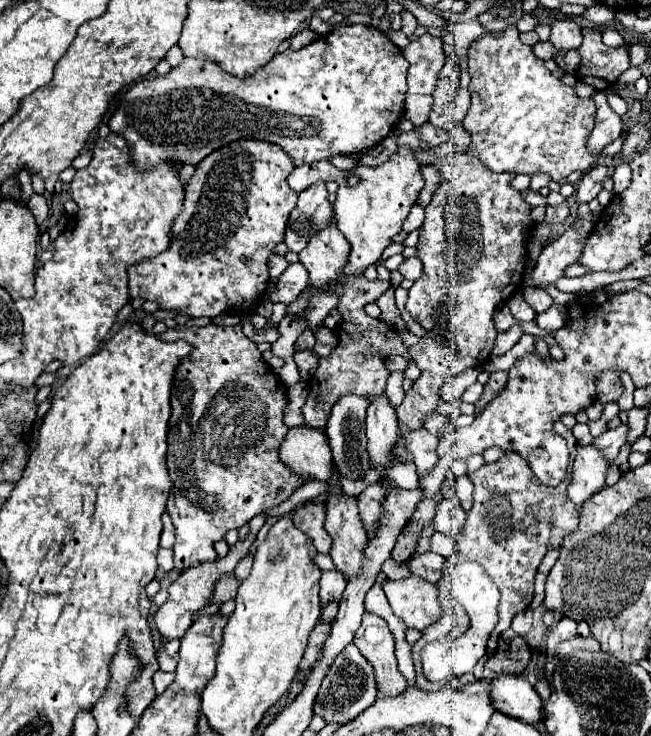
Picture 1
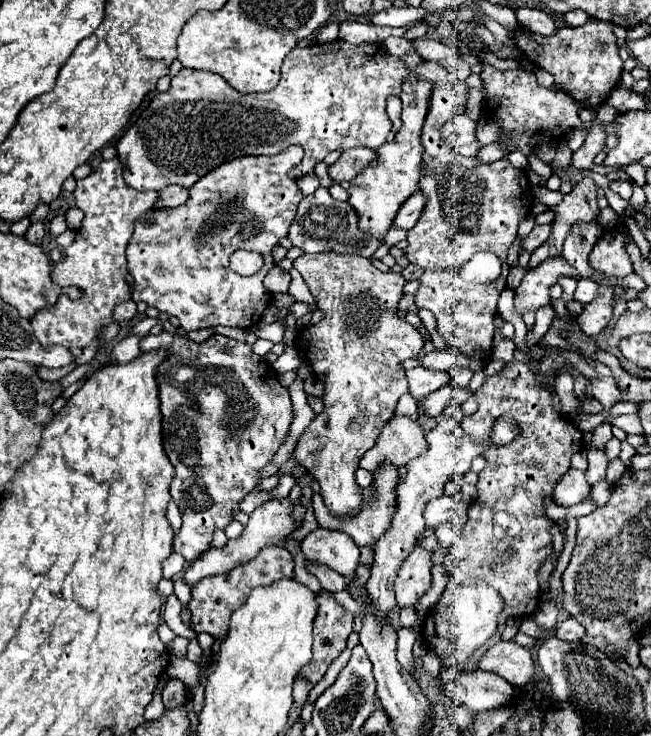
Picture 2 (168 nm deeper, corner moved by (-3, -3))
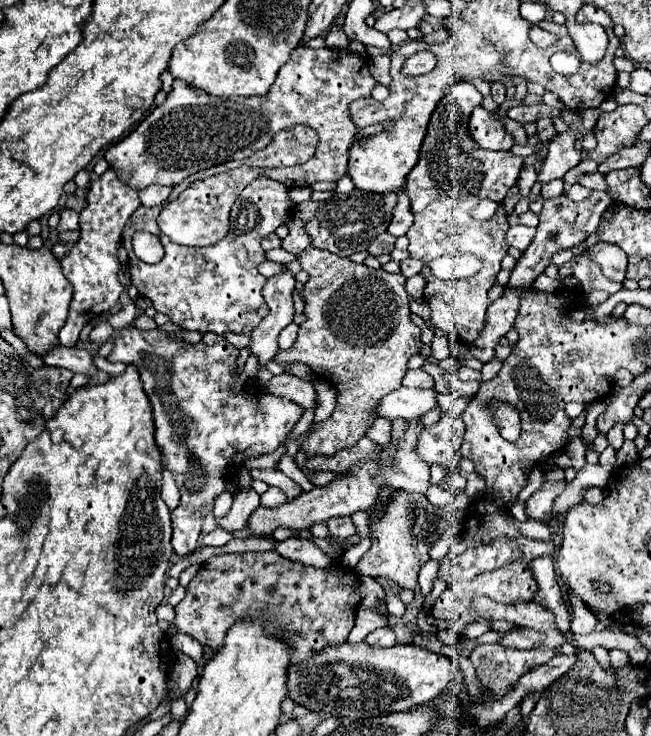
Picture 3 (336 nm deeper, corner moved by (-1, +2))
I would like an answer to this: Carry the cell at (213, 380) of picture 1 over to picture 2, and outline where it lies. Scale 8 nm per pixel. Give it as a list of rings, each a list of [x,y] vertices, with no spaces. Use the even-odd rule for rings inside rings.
[[[160,332],[156,336],[148,334],[142,338],[140,348],[164,348],[170,352],[162,364],[162,378],[158,378],[160,388],[160,410],[162,410],[162,434],[164,450],[176,470],[172,480],[172,500],[180,508],[182,528],[174,536],[174,552],[182,554],[186,562],[200,558],[212,542],[216,530],[224,530],[232,520],[232,512],[240,512],[240,502],[246,494],[256,492],[262,482],[260,472],[272,462],[280,446],[284,444],[290,424],[292,424],[292,402],[288,390],[278,382],[278,374],[266,362],[266,358],[254,354],[250,344],[232,340],[222,334],[212,334],[206,342],[192,342],[180,338],[178,334]],[[230,422],[248,422],[244,428],[230,428]]]

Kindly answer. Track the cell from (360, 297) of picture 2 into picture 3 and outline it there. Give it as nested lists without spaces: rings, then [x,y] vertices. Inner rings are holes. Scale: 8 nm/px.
[[[308,247],[298,259],[300,259],[300,263],[302,263],[302,269],[308,271],[308,275],[310,275],[310,281],[304,285],[304,289],[302,289],[302,293],[300,293],[300,297],[302,297],[302,301],[304,301],[304,315],[306,315],[306,321],[304,321],[304,323],[300,325],[300,329],[298,329],[298,339],[296,339],[296,343],[294,343],[288,351],[278,351],[276,357],[274,357],[274,361],[276,361],[284,371],[288,371],[288,363],[304,363],[304,365],[308,365],[316,375],[324,377],[324,379],[338,391],[338,401],[336,401],[336,409],[334,409],[334,413],[332,413],[332,417],[326,419],[326,421],[322,421],[322,423],[312,423],[312,435],[310,435],[308,441],[302,445],[302,451],[306,451],[308,457],[314,457],[314,455],[334,455],[334,453],[338,453],[340,449],[352,447],[360,437],[364,437],[364,433],[370,429],[370,425],[372,425],[374,419],[376,419],[376,401],[380,401],[380,397],[384,397],[384,395],[388,395],[388,393],[400,389],[402,379],[404,379],[404,375],[406,375],[406,371],[408,371],[408,367],[406,367],[408,359],[410,359],[412,355],[418,355],[420,349],[422,349],[420,327],[416,327],[416,325],[412,323],[412,319],[410,319],[410,301],[412,301],[412,299],[410,299],[410,295],[408,295],[406,289],[404,289],[406,277],[404,277],[402,273],[386,273],[386,271],[382,271],[382,269],[370,269],[370,267],[366,267],[366,265],[352,263],[350,259],[338,257],[338,255],[334,255],[334,253],[328,253],[328,251],[322,251],[322,249],[316,249],[316,247]]]

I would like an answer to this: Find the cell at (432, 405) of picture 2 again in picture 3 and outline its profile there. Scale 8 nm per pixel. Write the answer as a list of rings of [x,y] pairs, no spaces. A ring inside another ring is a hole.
[[[398,389],[394,393],[388,393],[380,399],[376,405],[376,415],[384,417],[388,421],[394,419],[420,419],[426,415],[432,407],[436,407],[436,391],[434,389]]]

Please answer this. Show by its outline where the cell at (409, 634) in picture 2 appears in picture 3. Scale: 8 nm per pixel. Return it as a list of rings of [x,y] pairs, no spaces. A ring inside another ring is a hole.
[[[386,589],[386,609],[390,615],[404,615],[404,611],[406,611],[406,605],[398,597],[398,593],[392,589]]]

